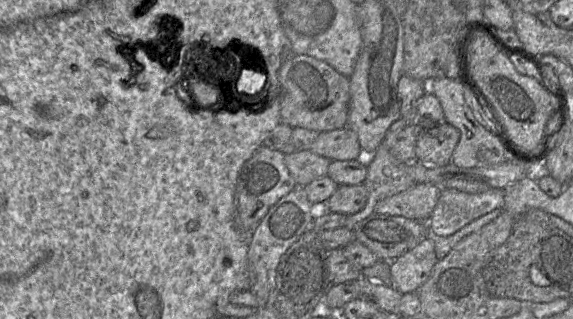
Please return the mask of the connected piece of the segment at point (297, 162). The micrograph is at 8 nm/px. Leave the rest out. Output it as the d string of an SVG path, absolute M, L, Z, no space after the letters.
M302 150L285 155L285 164L296 186L305 187L312 181L327 175L330 160L311 150Z

